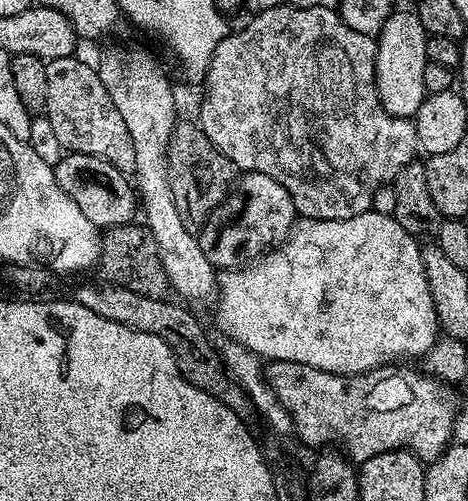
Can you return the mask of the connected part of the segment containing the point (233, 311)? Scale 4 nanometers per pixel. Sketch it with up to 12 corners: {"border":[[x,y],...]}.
{"border":[[300,217],[222,275],[219,326],[344,376],[426,355],[410,229]]}

